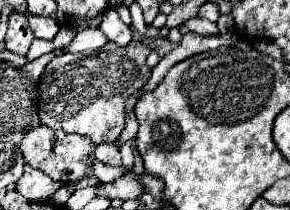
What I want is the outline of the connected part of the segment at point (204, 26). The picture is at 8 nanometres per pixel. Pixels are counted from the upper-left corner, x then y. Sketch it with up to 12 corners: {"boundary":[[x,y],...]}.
{"boundary":[[188,18],[182,22],[182,34],[200,36],[218,34],[218,28],[204,18]]}

